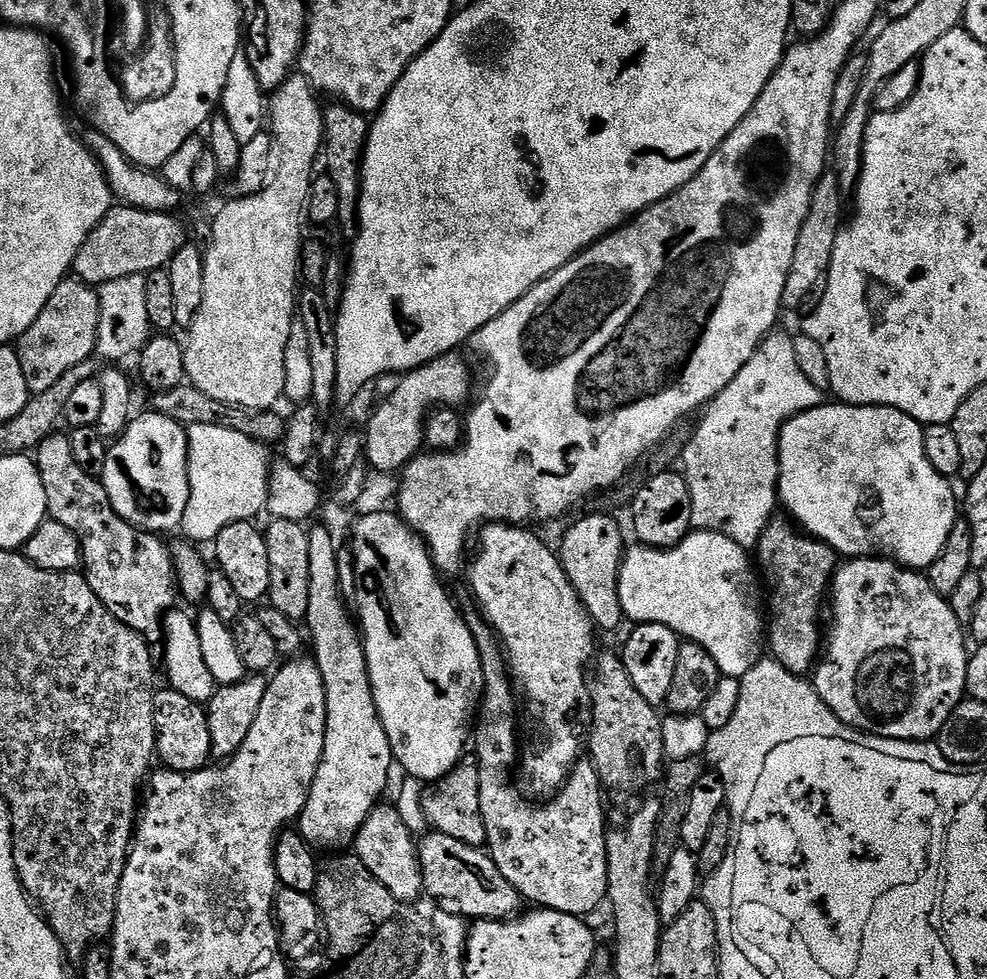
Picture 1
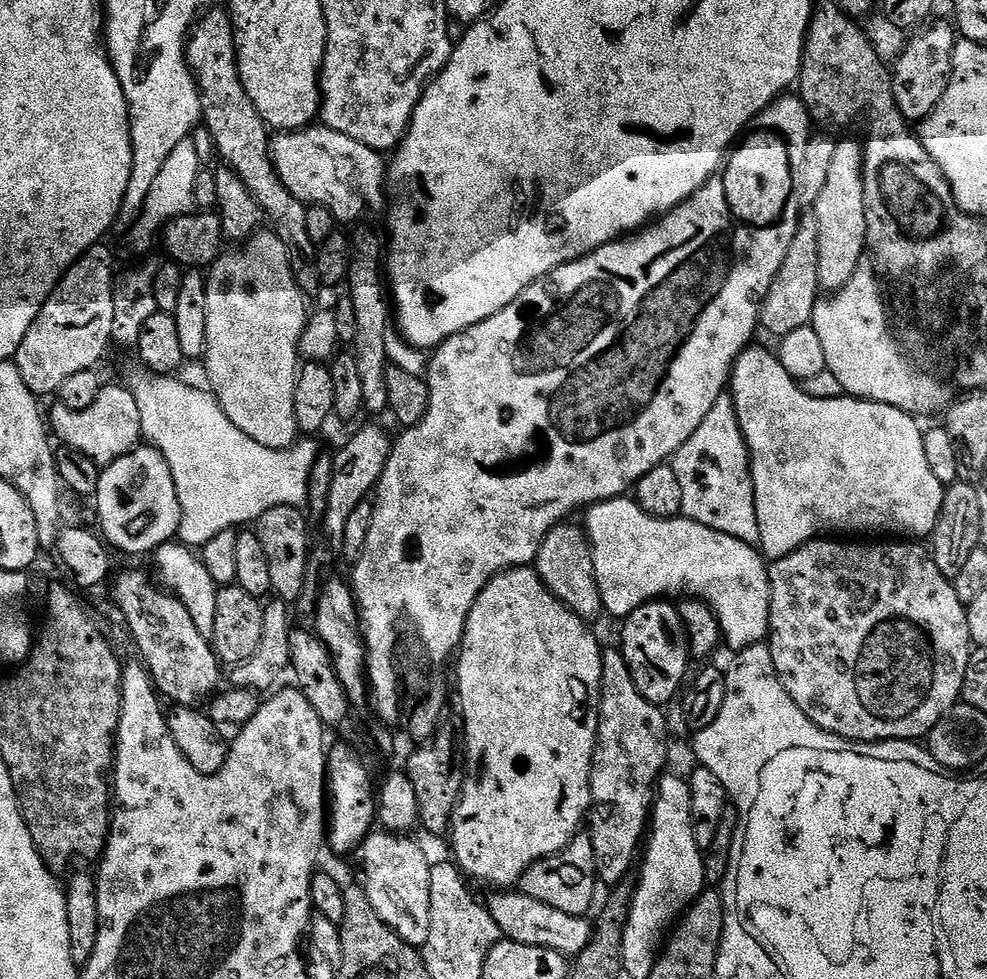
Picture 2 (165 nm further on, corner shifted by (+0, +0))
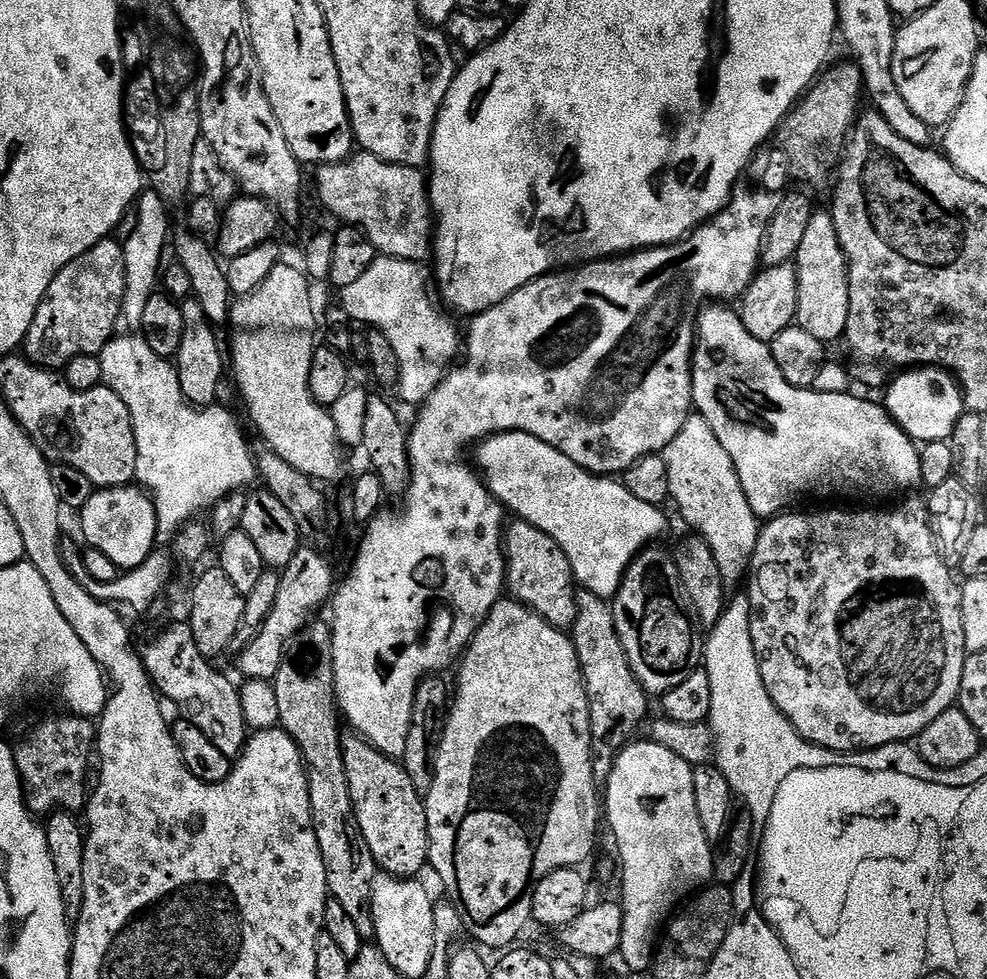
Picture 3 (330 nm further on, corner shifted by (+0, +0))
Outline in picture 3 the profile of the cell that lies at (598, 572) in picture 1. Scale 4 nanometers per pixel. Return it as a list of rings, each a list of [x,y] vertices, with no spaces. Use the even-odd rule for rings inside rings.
[[[516,518],[507,525],[502,543],[506,588],[511,599],[525,604],[530,611],[550,622],[550,626],[561,630],[571,629],[576,620],[578,585],[573,577],[570,562],[558,546],[558,542],[554,542],[550,534]]]

